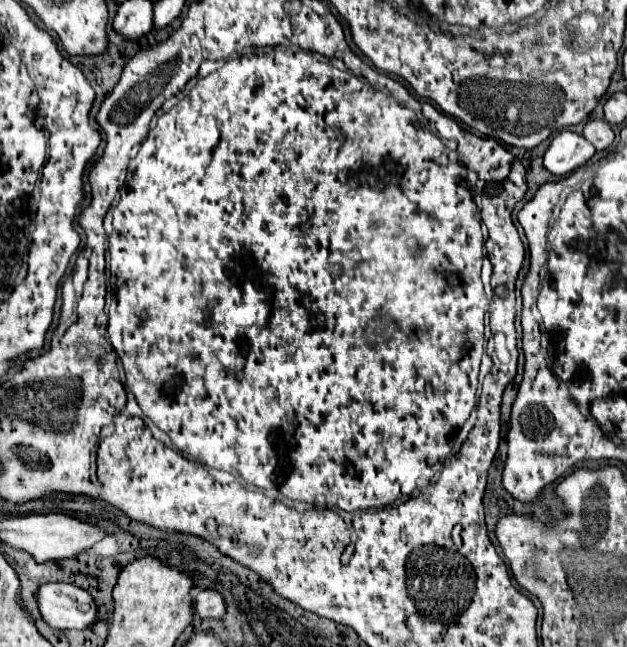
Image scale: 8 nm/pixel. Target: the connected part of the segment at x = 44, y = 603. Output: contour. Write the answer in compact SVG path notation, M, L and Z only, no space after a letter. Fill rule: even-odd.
M46 583L40 587L38 603L44 621L54 629L84 629L100 619L92 595L76 585Z

